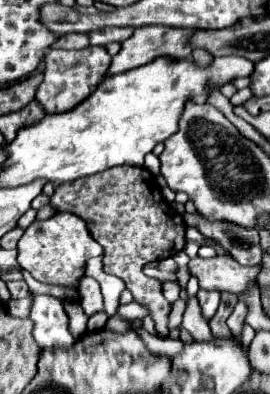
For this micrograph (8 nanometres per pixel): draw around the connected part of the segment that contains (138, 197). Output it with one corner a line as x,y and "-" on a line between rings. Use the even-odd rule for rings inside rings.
116,166
84,180
60,184
50,198
50,204
56,212
72,212
86,222
92,238
104,248
104,272
124,280
134,300
150,310
150,316
156,324
156,334
166,338
170,302
162,296
162,283
147,277
142,268
148,262
156,262
184,250
186,224
182,214
176,212
172,206
168,216
168,204
160,194
156,178
146,168

